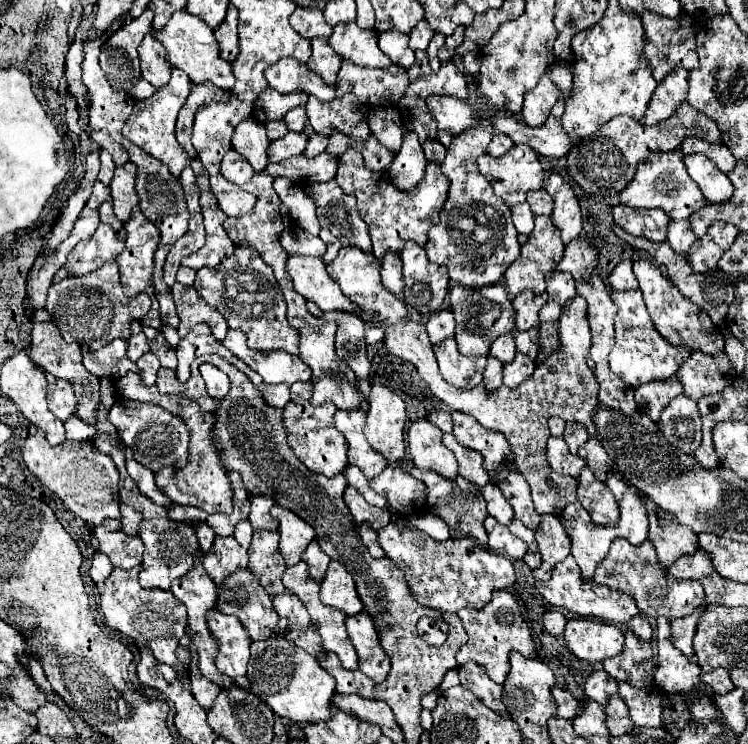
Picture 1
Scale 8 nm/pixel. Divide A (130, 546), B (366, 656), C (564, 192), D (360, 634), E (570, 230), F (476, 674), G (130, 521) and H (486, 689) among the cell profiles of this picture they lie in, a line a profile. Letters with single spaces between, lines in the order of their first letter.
A
B D
C E
F H
G

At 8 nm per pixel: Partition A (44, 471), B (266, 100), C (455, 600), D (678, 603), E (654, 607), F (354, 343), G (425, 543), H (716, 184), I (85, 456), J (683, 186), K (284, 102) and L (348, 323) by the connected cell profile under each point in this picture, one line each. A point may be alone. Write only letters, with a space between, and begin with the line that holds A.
A I
B K
C G
D E
F L
H
J

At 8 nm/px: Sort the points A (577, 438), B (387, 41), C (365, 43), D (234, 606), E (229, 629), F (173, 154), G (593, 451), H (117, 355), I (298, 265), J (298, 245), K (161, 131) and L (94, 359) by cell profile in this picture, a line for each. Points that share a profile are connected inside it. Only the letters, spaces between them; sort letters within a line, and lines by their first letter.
A
B
C
D
E
F K
G
H L
I
J

